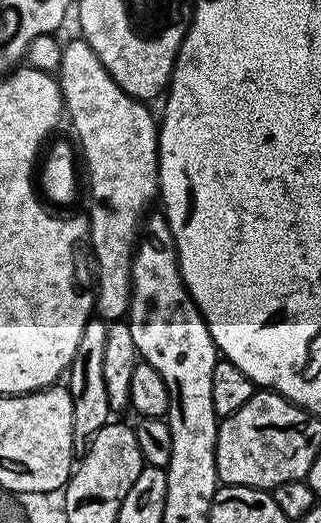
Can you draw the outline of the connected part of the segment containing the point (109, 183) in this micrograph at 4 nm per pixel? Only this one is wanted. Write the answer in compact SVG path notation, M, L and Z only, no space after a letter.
M82 39L67 41L62 50L62 62L58 73L60 93L64 99L67 119L72 119L72 128L80 139L79 151L84 151L88 163L88 180L92 183L92 216L90 215L90 244L96 259L96 284L94 283L94 312L99 319L122 320L127 317L132 297L132 255L136 253L142 221L149 211L148 203L154 200L160 187L158 166L158 120L147 103L135 100L98 62L94 50Z

